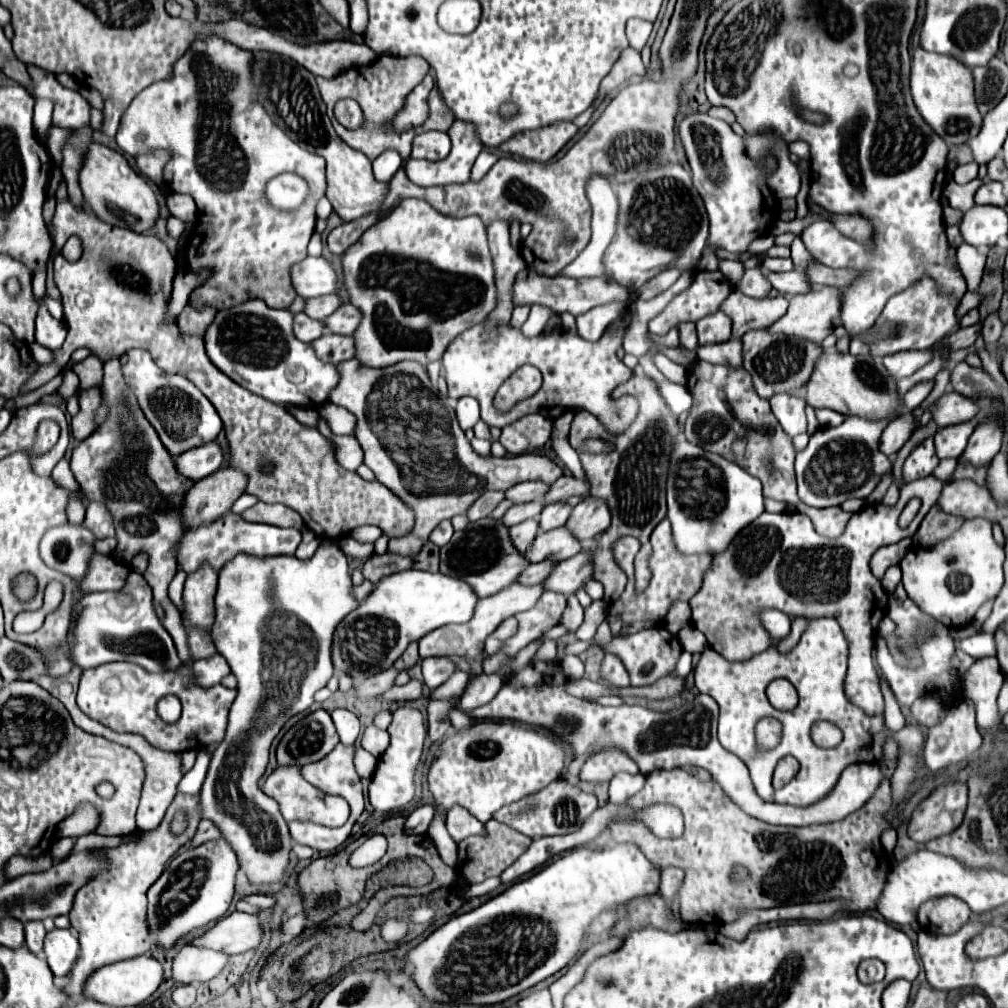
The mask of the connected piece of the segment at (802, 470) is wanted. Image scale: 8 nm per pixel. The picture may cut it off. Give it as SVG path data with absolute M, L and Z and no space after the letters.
M847 416L841 426L819 428L811 434L805 450L797 454L795 472L799 498L807 506L829 508L839 506L849 498L865 500L885 474L891 472L891 460L879 450L879 438L889 420L869 420L859 416Z

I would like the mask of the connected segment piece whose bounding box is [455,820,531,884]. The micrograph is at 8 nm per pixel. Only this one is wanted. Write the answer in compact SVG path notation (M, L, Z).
M489 820L485 824L485 830L489 834L489 838L477 838L477 836L469 836L465 840L459 842L459 862L455 866L457 872L461 872L469 882L477 884L483 882L491 876L499 876L501 872L505 872L505 868L509 868L527 848L529 848L529 836L513 830L507 824L501 824L497 820Z

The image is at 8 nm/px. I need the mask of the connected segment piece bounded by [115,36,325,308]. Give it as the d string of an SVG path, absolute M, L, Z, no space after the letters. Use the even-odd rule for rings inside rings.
M217 36L195 40L173 64L173 76L169 80L153 82L135 96L121 118L115 140L119 148L131 156L137 154L137 150L169 150L171 160L165 164L167 186L173 192L193 196L197 204L197 222L185 236L185 264L213 266L213 278L209 278L205 286L193 290L193 298L189 298L193 306L213 302L217 308L221 308L251 298L261 298L269 306L277 308L291 306L297 296L291 284L291 266L307 258L307 244L315 230L315 202L325 192L325 160L295 144L271 120L263 104L259 104L259 92L253 84L251 52L245 52ZM281 172L297 172L313 190L313 198L309 198L309 202L295 212L275 210L263 198L265 184Z

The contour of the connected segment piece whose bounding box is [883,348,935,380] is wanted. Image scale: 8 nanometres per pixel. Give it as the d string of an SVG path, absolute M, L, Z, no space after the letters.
M931 348L927 350L909 350L909 352L901 352L901 354L891 354L883 358L885 368L889 370L889 374L897 380L907 378L911 374L915 374L919 368L923 368L927 362L931 362L935 356L935 352Z

